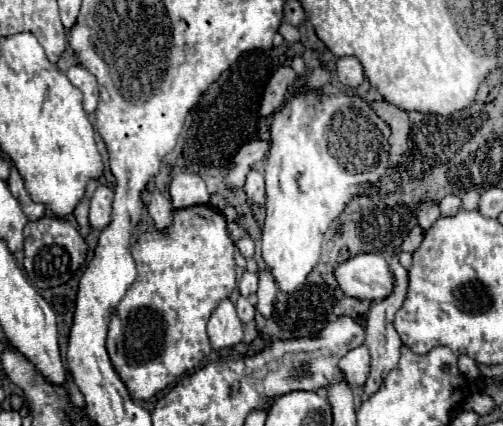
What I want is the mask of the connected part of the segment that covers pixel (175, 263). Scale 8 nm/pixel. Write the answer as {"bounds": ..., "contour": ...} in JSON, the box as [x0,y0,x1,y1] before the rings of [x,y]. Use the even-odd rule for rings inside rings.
{"bounds":[106,204,236,400],"contour":[[[210,204],[176,210],[172,228],[168,228],[168,232],[142,232],[132,244],[130,252],[136,262],[138,278],[126,290],[126,296],[120,300],[110,318],[106,348],[112,366],[134,400],[152,400],[174,380],[186,372],[194,372],[206,360],[210,354],[206,334],[208,316],[212,316],[212,308],[216,308],[220,300],[226,300],[236,286],[234,250],[236,246],[228,234],[224,214]]]}

